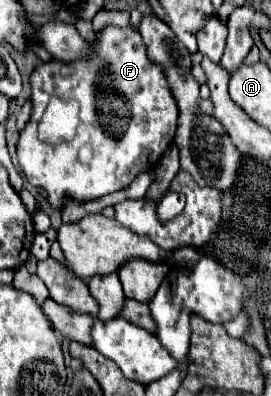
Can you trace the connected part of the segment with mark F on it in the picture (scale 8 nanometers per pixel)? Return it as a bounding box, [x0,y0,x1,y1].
[17,26,177,210]

